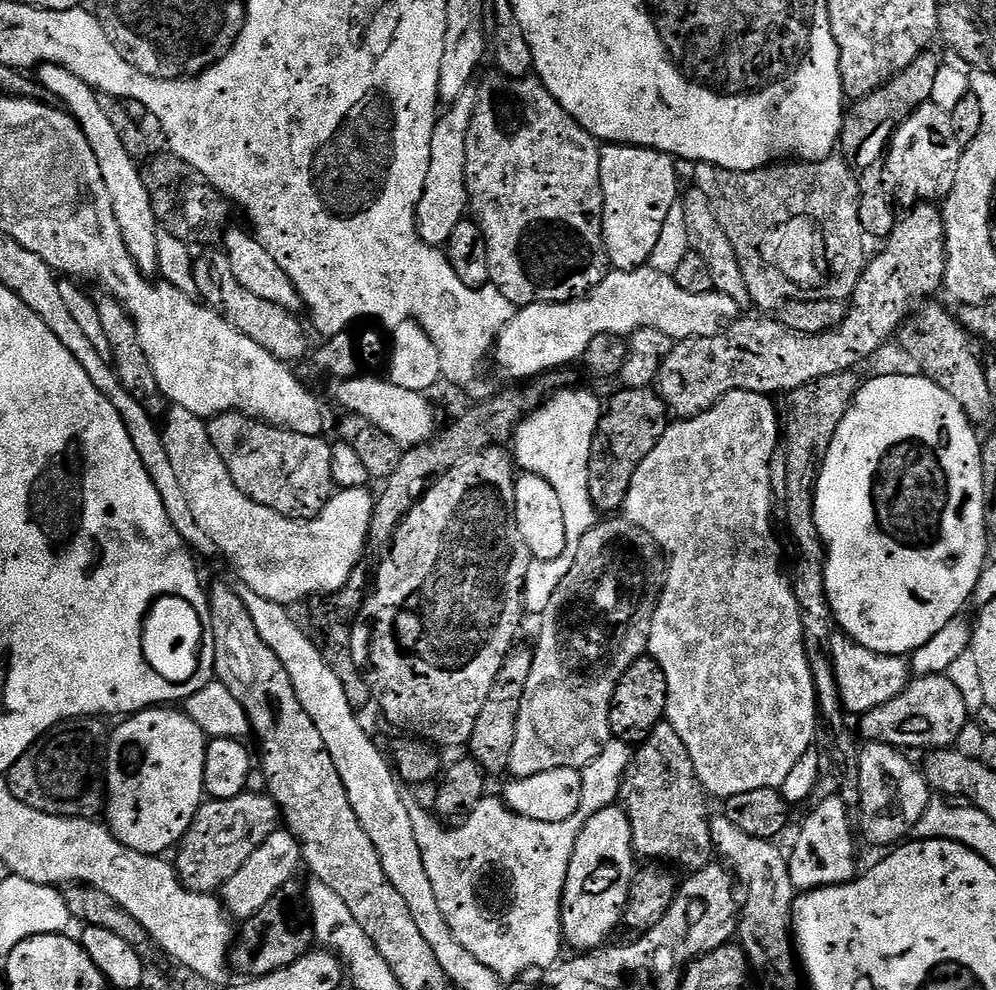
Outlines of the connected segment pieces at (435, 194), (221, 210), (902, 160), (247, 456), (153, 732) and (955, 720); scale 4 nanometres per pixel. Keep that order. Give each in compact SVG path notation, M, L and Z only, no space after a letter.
M475 95L459 96L447 108L448 113L437 119L430 138L430 168L426 170L426 184L416 203L416 229L422 242L433 246L447 245L454 226L466 219L470 208L466 190L466 134L476 109Z
M153 155L152 164L145 163L142 168L144 185L152 199L157 225L189 246L219 245L226 231L223 220L228 216L229 201L215 191L208 180L202 174L198 174L198 170L194 170L174 155L163 155Z
M929 102L914 114L910 114L910 118L906 118L900 123L900 129L892 135L886 149L886 176L887 179L888 176L892 179L892 184L896 187L897 201L895 200L895 203L901 209L904 207L904 210L911 210L917 204L943 201L954 186L954 178L958 178L961 151L962 146L958 142L958 138L954 138L954 126L950 126L949 112L942 110L937 104Z
M223 412L207 421L210 442L218 450L226 470L246 498L291 520L313 520L334 494L330 458L332 444L324 436L307 436L243 416Z
M153 706L145 708L144 711L135 713L127 718L121 719L116 729L111 729L110 739L106 744L106 819L107 827L112 829L116 839L121 844L125 844L130 850L144 852L147 856L160 856L167 848L175 849L180 843L180 839L186 834L186 830L192 825L192 820L196 816L202 801L205 799L204 791L204 763L206 762L206 737L204 732L194 722L176 706Z
M916 676L909 679L898 698L882 702L882 706L863 713L859 720L858 732L865 741L891 744L893 748L901 750L935 750L955 745L958 734L962 734L962 730L970 722L970 713L961 691L948 676Z

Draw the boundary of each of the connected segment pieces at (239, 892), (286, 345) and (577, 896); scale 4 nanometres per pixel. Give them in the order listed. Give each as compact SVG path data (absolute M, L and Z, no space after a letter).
M287 830L272 832L270 838L266 838L266 842L262 842L262 846L258 846L258 850L246 858L246 866L242 866L242 870L238 870L238 874L224 884L222 903L227 915L232 918L237 916L240 922L249 920L258 914L258 910L262 910L262 906L266 906L266 902L270 902L270 898L278 896L282 889L293 883L292 875L299 868L302 868L302 857L300 843L295 836Z
M204 250L195 257L192 265L195 293L208 307L214 309L230 326L234 326L246 338L254 338L262 350L270 350L272 356L282 361L293 362L300 360L308 352L308 336L302 325L296 321L297 317L291 312L282 310L282 306L274 306L274 302L266 302L256 295L250 294L234 278L234 270L230 270L230 262L222 250Z
M613 806L598 810L582 826L576 839L570 870L566 874L564 897L560 903L560 930L572 950L599 948L624 919L628 891L634 871L634 853L630 822L623 808Z

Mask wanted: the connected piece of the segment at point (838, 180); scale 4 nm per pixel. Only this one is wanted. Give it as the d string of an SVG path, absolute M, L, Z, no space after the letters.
M833 154L827 160L809 160L807 162L777 162L766 168L750 170L726 170L717 164L697 163L694 187L702 190L706 198L710 198L710 206L718 218L718 226L726 230L726 238L730 238L730 246L734 246L734 254L738 254L738 266L742 266L742 278L746 278L746 290L750 294L752 304L760 308L779 309L789 300L843 300L847 301L858 286L858 278L864 273L866 255L864 243L866 237L862 230L862 222L858 218L860 209L860 181L856 173L839 155Z

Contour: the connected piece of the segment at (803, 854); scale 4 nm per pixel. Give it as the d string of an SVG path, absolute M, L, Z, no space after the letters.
M838 794L824 799L803 822L794 842L792 852L788 854L788 869L791 884L797 891L812 891L830 885L848 883L855 879L856 846L854 844L854 826L848 816L849 805Z

